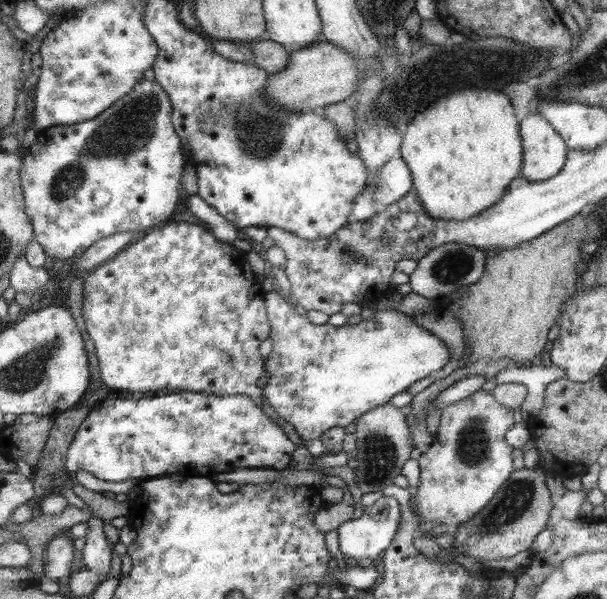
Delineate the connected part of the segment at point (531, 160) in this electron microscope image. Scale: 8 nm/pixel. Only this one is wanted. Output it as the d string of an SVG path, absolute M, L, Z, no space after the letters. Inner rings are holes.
M529 114L519 123L522 139L522 171L520 176L527 181L543 181L557 175L565 163L566 143L543 116Z

